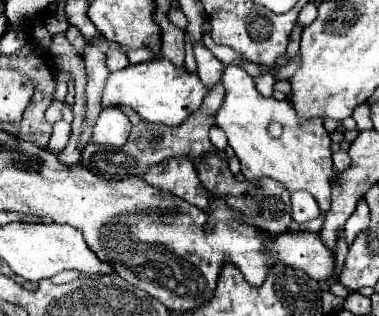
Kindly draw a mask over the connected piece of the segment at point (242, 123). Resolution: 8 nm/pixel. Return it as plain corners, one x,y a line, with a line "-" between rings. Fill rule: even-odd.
229,65
221,79
225,87
225,101
217,111
215,125
221,127
241,161
241,173
245,179
269,177
281,181
287,191
307,191
319,203
323,213
331,207
331,181
333,161
331,161
331,139
323,129
321,119
299,121
293,105
289,101
275,101
273,97
263,97
241,67
-
329,153
329,159
325,159

